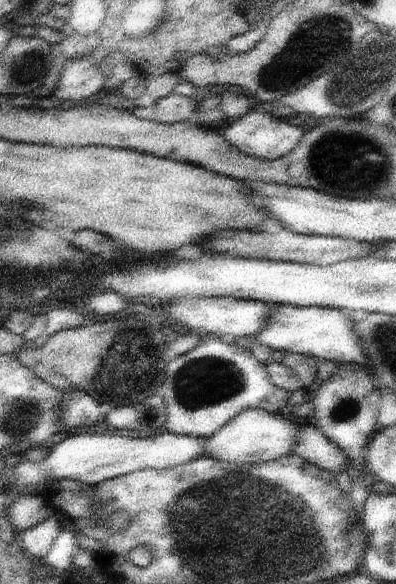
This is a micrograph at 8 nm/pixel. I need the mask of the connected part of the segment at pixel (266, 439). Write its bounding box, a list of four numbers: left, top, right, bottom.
[202,408,298,464]

